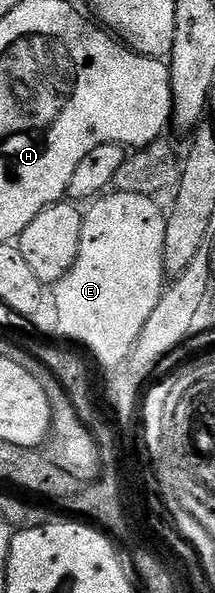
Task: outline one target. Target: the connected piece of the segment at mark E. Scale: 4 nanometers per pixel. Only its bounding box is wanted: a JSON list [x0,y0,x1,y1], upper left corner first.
[50,192,166,367]

